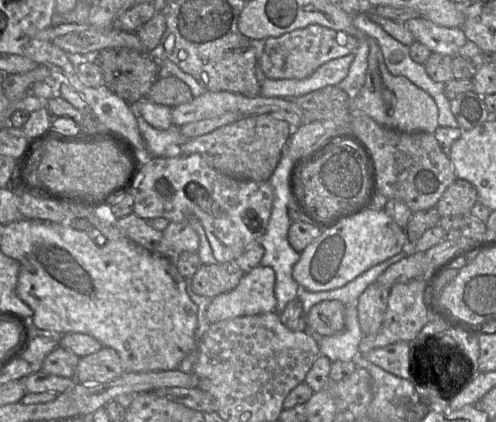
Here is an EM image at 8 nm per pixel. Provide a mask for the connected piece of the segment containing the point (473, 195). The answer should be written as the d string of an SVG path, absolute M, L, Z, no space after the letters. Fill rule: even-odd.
M457 178L444 191L435 208L440 217L465 216L476 203L478 193L474 185Z

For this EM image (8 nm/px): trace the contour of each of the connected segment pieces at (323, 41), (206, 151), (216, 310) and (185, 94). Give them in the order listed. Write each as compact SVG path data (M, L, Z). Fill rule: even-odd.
M318 24L265 39L260 67L269 79L305 79L330 60L355 53L359 41L352 35Z
M270 115L242 117L208 134L188 139L180 146L180 155L199 154L209 166L236 179L268 181L292 135L291 126Z
M257 266L246 273L231 291L214 297L206 316L211 324L226 319L274 312L275 272L268 266Z
M174 76L159 77L146 95L146 100L171 108L193 99L189 86Z

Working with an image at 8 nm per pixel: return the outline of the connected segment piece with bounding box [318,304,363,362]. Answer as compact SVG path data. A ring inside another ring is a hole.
M356 304L345 305L345 328L332 336L324 336L318 342L320 354L334 361L352 361L359 352L359 343L363 333L358 320Z

